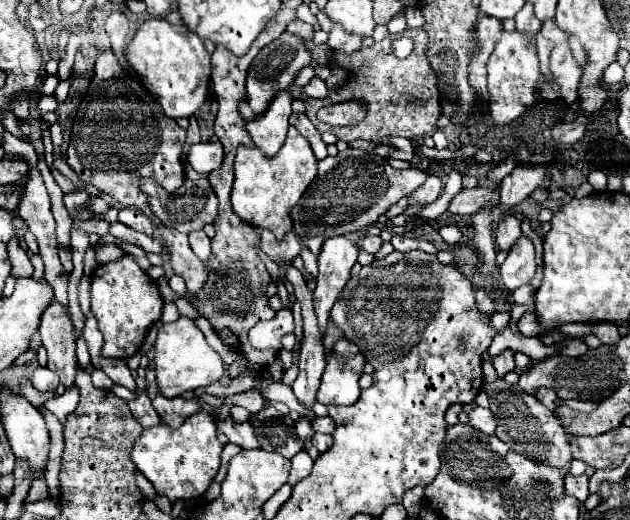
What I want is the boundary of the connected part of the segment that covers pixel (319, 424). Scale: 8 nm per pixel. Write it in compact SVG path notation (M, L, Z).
M316 417L312 425L314 425L314 431L320 431L320 433L334 433L336 429L332 417Z

